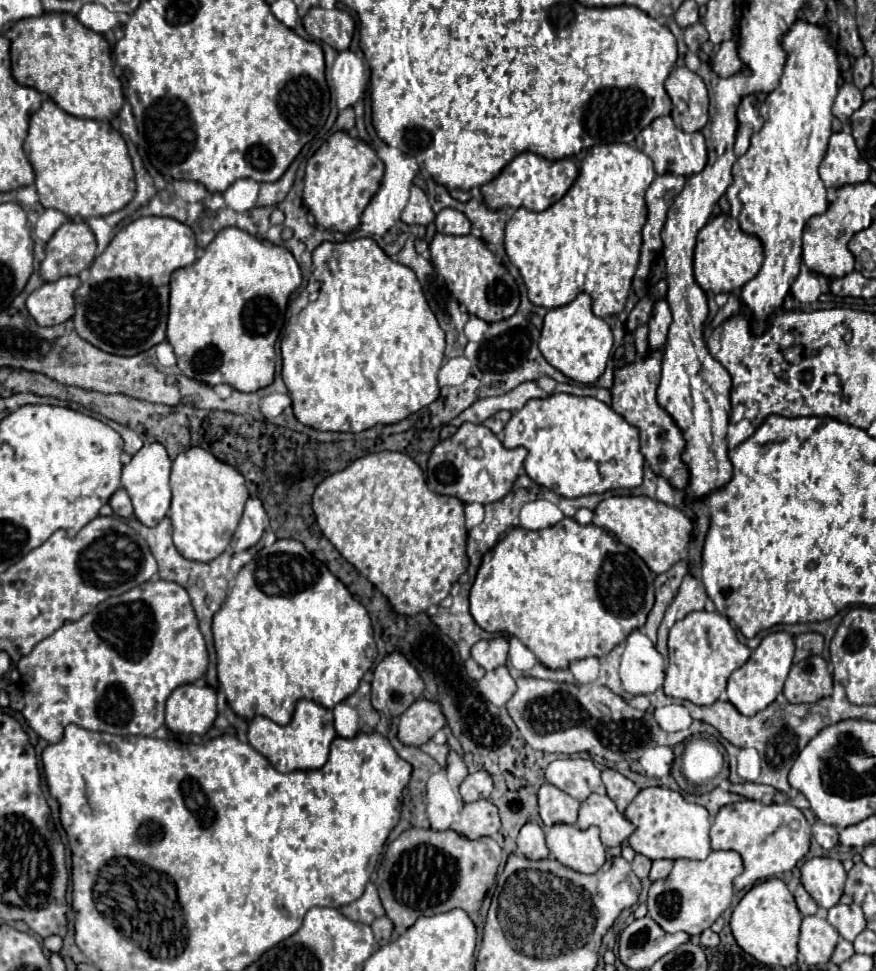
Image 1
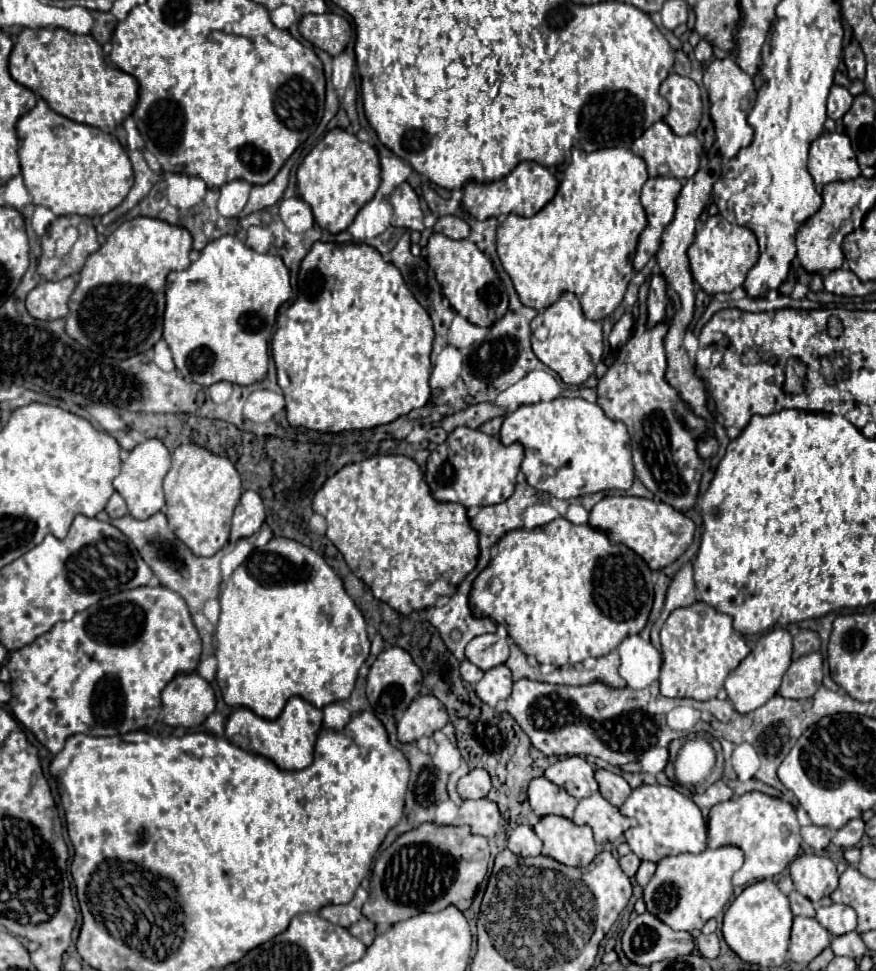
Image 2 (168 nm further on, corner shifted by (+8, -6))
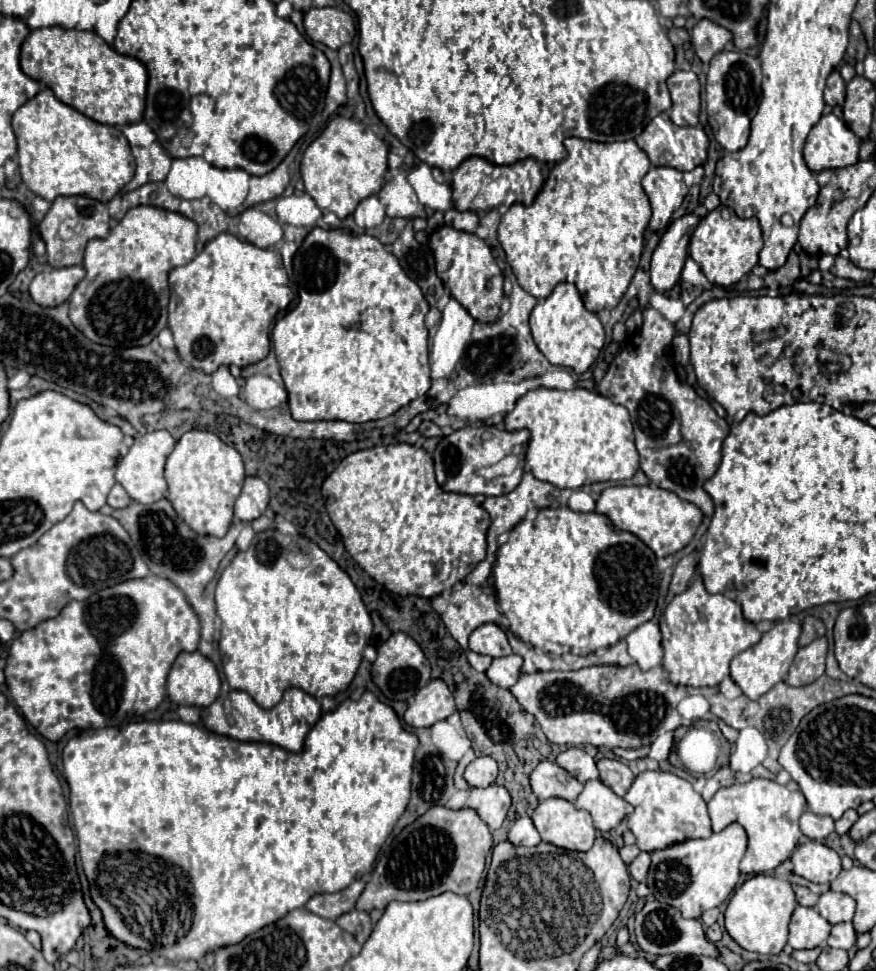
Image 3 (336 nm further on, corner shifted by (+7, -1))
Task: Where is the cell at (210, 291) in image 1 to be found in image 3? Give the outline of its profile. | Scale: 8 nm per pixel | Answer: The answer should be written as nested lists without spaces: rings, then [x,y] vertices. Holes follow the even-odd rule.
[[[219,234],[205,244],[205,250],[195,256],[189,264],[173,268],[169,274],[171,282],[171,302],[169,302],[169,328],[175,336],[175,346],[191,368],[201,368],[213,374],[219,366],[239,366],[245,368],[253,362],[263,360],[269,354],[269,326],[275,316],[289,306],[293,292],[289,288],[289,278],[283,268],[279,254],[273,250],[257,248],[249,242],[239,240],[233,234]]]

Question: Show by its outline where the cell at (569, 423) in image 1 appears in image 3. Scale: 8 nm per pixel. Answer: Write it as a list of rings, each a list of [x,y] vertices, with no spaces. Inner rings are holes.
[[[539,386],[529,390],[517,400],[515,410],[505,416],[505,428],[527,428],[531,432],[525,460],[533,476],[557,488],[581,488],[587,480],[589,484],[629,480],[639,468],[629,412],[585,388],[551,390]]]

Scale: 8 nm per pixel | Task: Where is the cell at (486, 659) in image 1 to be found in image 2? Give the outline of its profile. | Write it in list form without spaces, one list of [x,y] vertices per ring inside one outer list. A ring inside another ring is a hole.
[[[492,633],[474,637],[466,645],[466,659],[474,663],[478,669],[488,671],[492,667],[502,665],[508,659],[508,643],[506,639],[500,639]]]

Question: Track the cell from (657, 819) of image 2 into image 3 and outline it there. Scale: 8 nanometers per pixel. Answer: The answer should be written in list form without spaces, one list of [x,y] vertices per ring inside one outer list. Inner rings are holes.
[[[645,770],[631,784],[625,800],[633,804],[633,812],[627,816],[629,830],[637,836],[637,846],[643,852],[653,852],[667,848],[669,844],[711,836],[711,820],[707,814],[707,804],[699,792],[693,790],[691,782],[679,778],[673,772]]]

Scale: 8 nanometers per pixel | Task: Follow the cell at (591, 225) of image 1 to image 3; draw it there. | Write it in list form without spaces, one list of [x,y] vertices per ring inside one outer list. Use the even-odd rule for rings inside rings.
[[[567,138],[565,148],[567,158],[555,164],[555,168],[549,172],[549,178],[535,196],[533,204],[525,206],[517,202],[507,210],[505,216],[501,216],[497,238],[507,254],[513,274],[519,278],[519,286],[537,300],[549,296],[559,282],[574,282],[587,310],[611,310],[619,304],[629,282],[633,280],[643,252],[645,230],[651,220],[651,206],[641,186],[641,178],[649,172],[651,164],[635,140],[603,144],[583,138]]]

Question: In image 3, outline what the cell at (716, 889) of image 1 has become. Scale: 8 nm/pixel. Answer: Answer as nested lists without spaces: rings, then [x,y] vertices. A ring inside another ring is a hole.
[[[733,822],[719,834],[713,832],[709,838],[691,838],[651,852],[651,868],[645,882],[657,900],[681,910],[685,918],[701,918],[705,910],[719,906],[733,892],[745,850],[747,834],[741,824]]]

